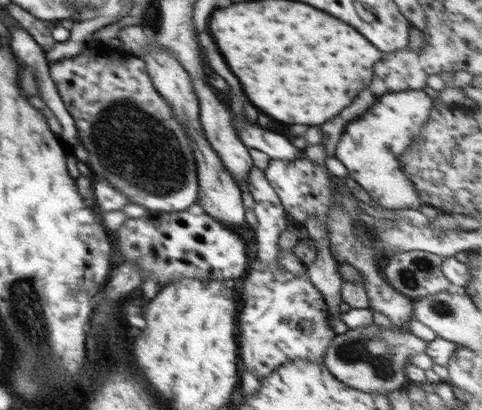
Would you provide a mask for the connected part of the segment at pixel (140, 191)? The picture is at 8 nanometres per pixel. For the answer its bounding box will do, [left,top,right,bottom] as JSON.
[49,46,198,213]

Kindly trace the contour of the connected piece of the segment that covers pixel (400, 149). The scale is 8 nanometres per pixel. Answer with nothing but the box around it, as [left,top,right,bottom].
[335,90,433,210]

